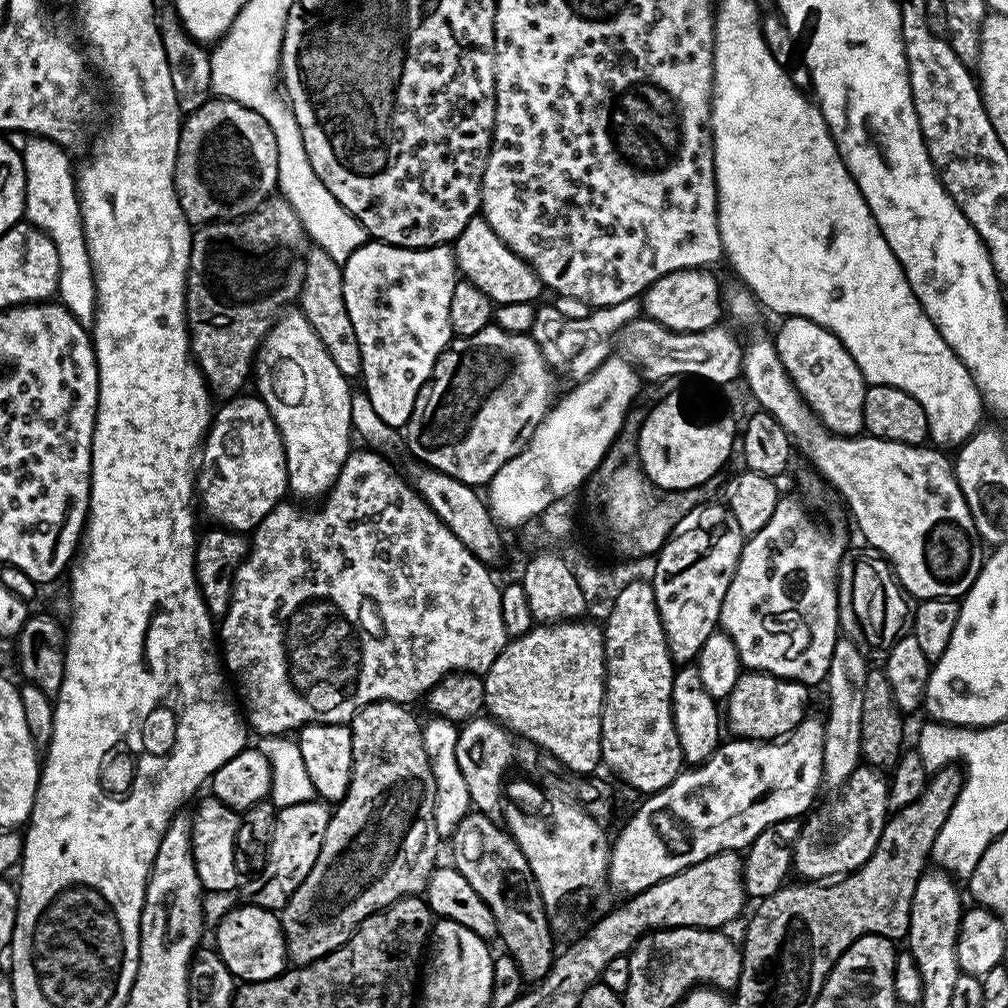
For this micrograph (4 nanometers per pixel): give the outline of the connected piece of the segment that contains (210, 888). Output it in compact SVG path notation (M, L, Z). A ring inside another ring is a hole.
M211 794L205 796L205 800L195 801L196 809L190 812L194 870L198 874L201 889L205 893L232 892L236 887L237 891L242 884L240 872L236 869L236 839L242 836L241 813L218 802L216 796Z

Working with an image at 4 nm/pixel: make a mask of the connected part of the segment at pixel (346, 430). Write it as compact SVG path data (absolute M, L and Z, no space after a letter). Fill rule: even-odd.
M292 308L285 311L279 321L264 335L264 341L254 357L254 384L264 405L270 410L284 443L284 457L288 471L288 491L297 501L316 500L328 495L334 486L342 466L353 447L354 429L352 426L352 394L349 377L346 377L334 366L334 360L322 346L322 338L314 333L309 320L303 312Z

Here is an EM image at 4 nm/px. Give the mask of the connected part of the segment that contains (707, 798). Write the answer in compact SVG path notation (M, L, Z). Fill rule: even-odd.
M806 716L781 740L734 738L730 742L725 741L706 763L683 769L669 786L647 795L611 843L606 877L608 887L619 898L631 898L714 854L745 851L764 829L772 828L780 821L807 815L823 787L824 725L821 717Z

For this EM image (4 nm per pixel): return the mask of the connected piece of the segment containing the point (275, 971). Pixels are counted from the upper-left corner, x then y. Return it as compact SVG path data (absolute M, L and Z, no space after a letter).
M241 903L239 907L230 909L217 922L214 941L216 953L240 982L269 980L282 975L289 958L279 915L253 904Z

